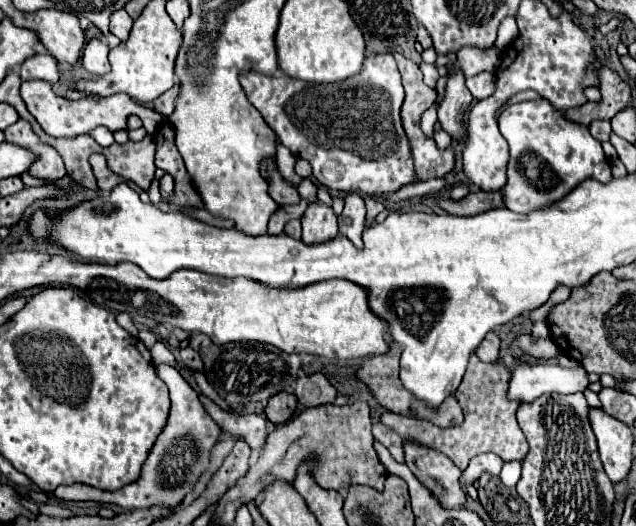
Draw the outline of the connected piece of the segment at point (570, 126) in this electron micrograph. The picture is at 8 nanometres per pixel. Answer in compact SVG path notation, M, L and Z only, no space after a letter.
M545 100L519 102L519 104L507 106L499 114L499 130L505 136L505 140L509 142L509 150L511 150L511 160L509 160L509 168L507 168L507 184L501 188L501 192L505 196L505 206L513 212L527 214L531 210L543 208L543 206L563 198L565 194L569 194L579 182L583 182L587 178L601 180L603 184L611 180L611 166L609 166L607 156L603 154L601 142L589 134L587 126L565 120L563 114L553 110L551 104Z

